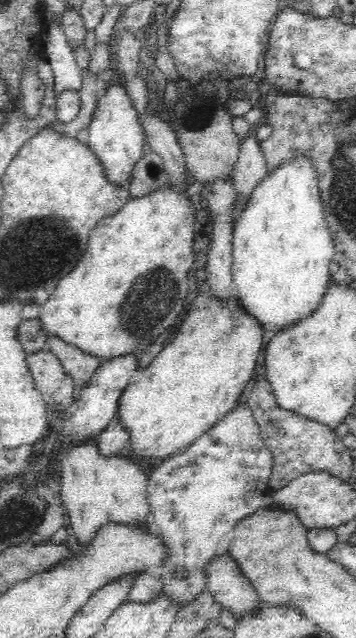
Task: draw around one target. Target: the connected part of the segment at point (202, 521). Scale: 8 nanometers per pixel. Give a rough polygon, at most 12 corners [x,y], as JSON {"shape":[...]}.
{"shape":[[245,403],[163,460],[146,491],[162,591],[203,591],[221,537],[268,500]]}

